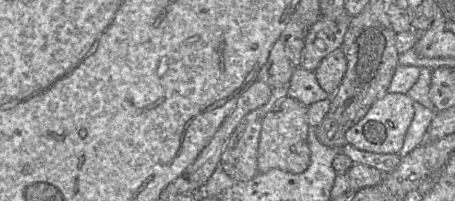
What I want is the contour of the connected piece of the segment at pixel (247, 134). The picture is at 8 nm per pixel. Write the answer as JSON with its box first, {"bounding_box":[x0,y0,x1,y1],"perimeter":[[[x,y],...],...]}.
{"bounding_box":[220,85,288,182],"perimeter":[[[288,85],[272,88],[269,100],[242,119],[229,138],[220,159],[220,166],[229,177],[243,182],[257,175],[263,120],[287,95]]]}

